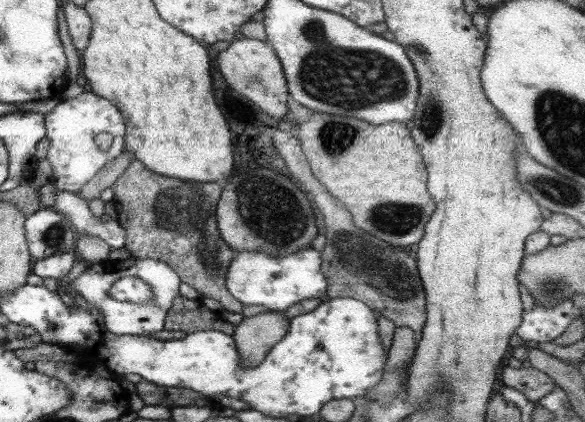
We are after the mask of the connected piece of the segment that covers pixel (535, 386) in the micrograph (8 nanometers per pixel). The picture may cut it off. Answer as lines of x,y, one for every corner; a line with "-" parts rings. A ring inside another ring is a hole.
510,366
502,367
501,383
516,389
530,402
537,401
555,386
551,379
533,366
527,368
521,366
518,369

